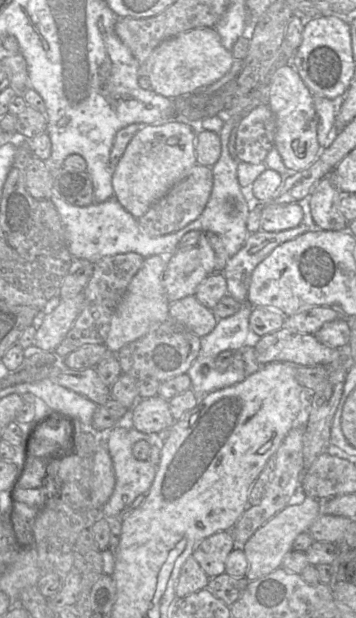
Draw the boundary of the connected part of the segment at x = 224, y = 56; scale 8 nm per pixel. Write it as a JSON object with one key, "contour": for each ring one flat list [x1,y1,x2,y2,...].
{"contour":[[197,28,163,41,142,65,142,71,151,80,151,90,174,99,215,83,229,72,234,60,215,28]]}

